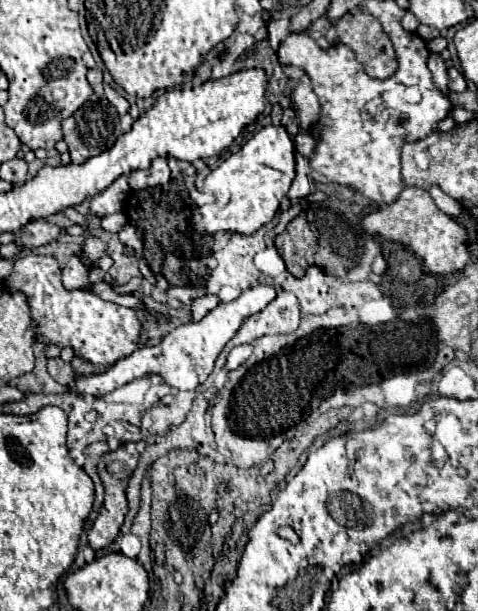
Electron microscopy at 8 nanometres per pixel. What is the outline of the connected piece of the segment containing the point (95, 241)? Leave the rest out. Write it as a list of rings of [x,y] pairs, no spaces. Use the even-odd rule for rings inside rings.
[[[89,235],[83,243],[83,249],[81,249],[81,255],[79,259],[87,265],[87,267],[93,267],[101,257],[107,255],[107,243],[95,235]]]

